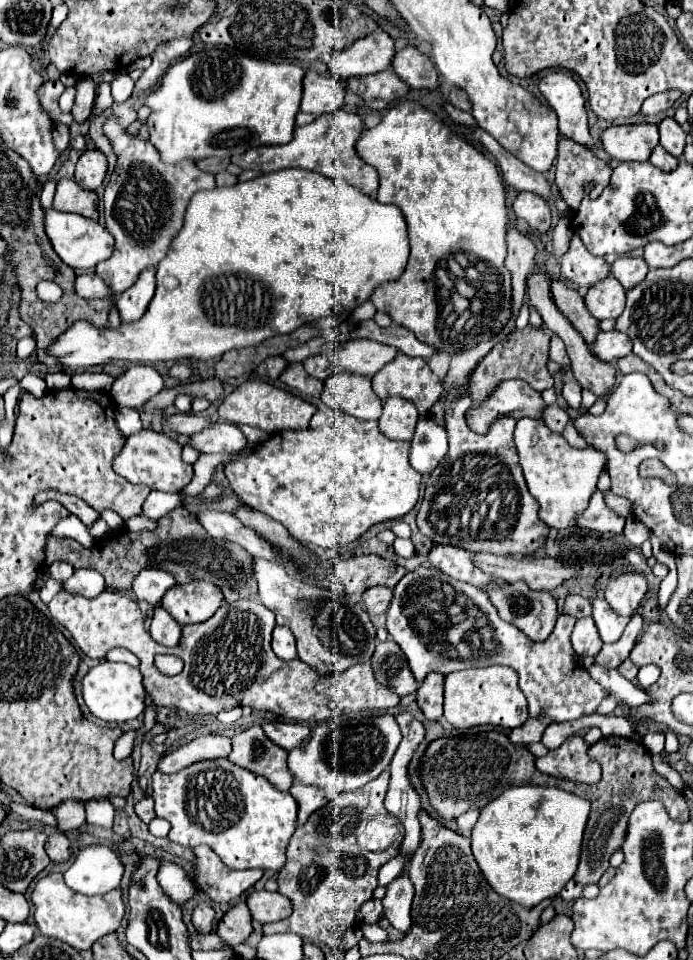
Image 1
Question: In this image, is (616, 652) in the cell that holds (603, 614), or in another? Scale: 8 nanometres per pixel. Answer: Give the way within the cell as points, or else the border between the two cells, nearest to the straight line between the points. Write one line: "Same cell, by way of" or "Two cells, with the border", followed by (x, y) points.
Two cells, with the border (604, 644), (616, 643), (623, 636), (625, 627), (629, 624), (630, 616)

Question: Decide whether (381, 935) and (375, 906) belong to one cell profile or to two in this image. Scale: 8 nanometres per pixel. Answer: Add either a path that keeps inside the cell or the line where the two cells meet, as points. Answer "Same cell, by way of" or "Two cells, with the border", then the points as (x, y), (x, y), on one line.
Two cells, with the border (359, 925), (363, 923), (379, 924)

